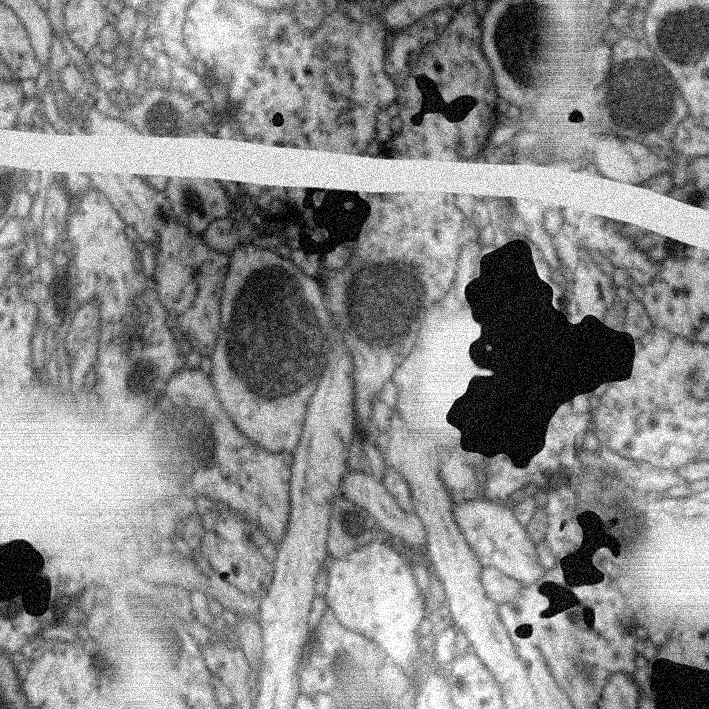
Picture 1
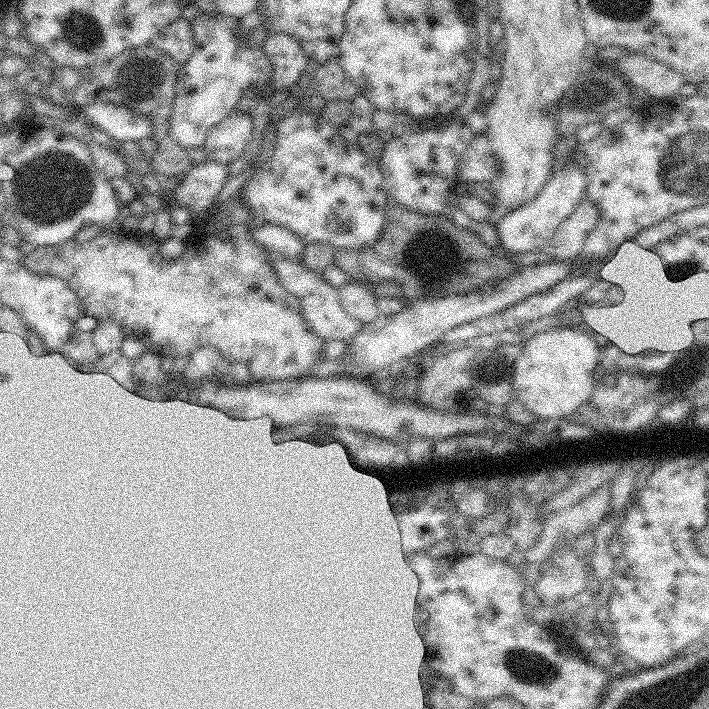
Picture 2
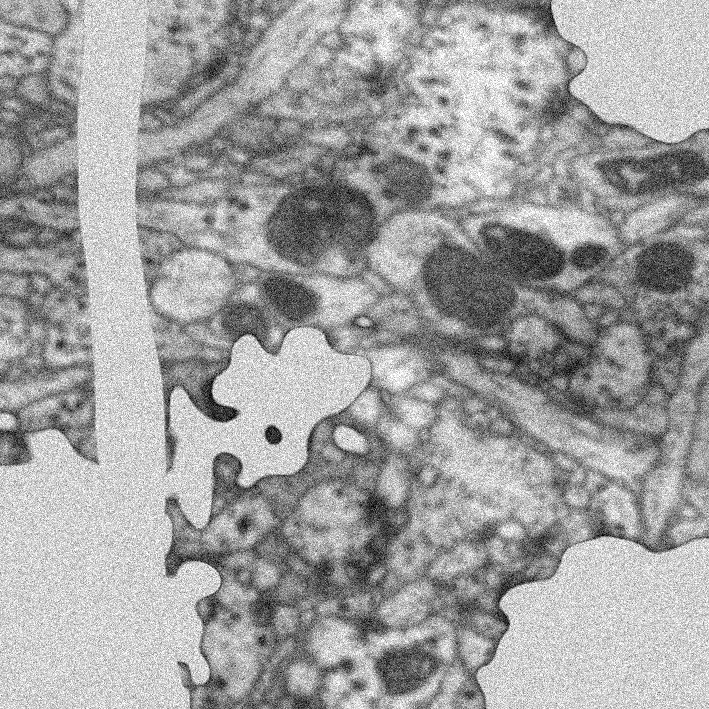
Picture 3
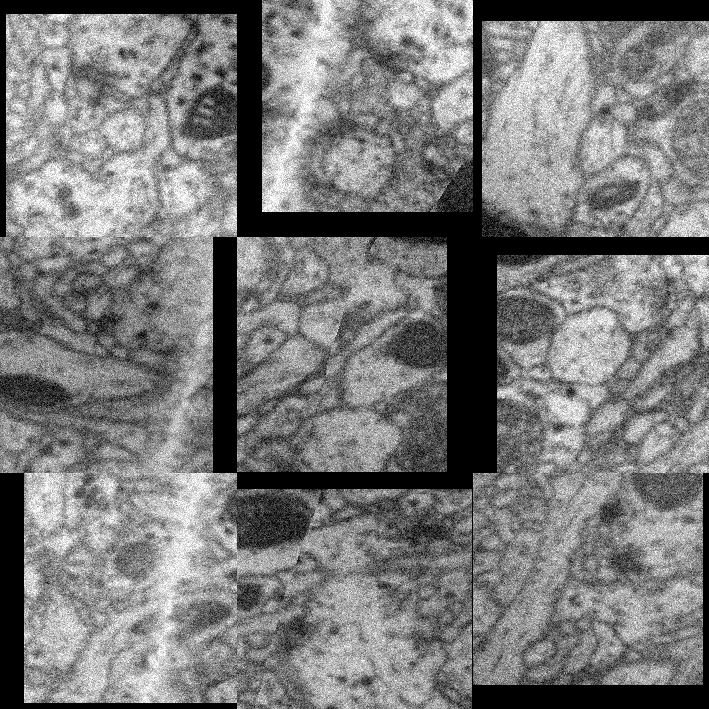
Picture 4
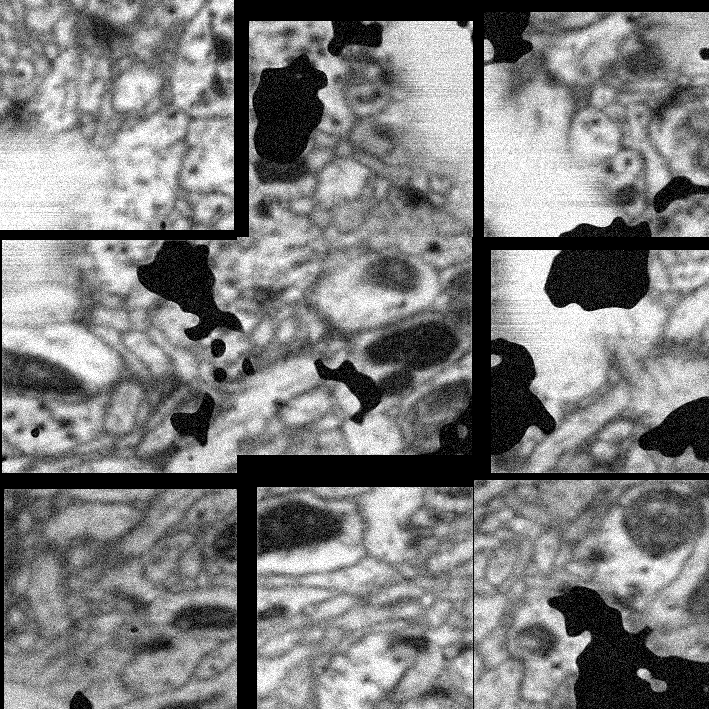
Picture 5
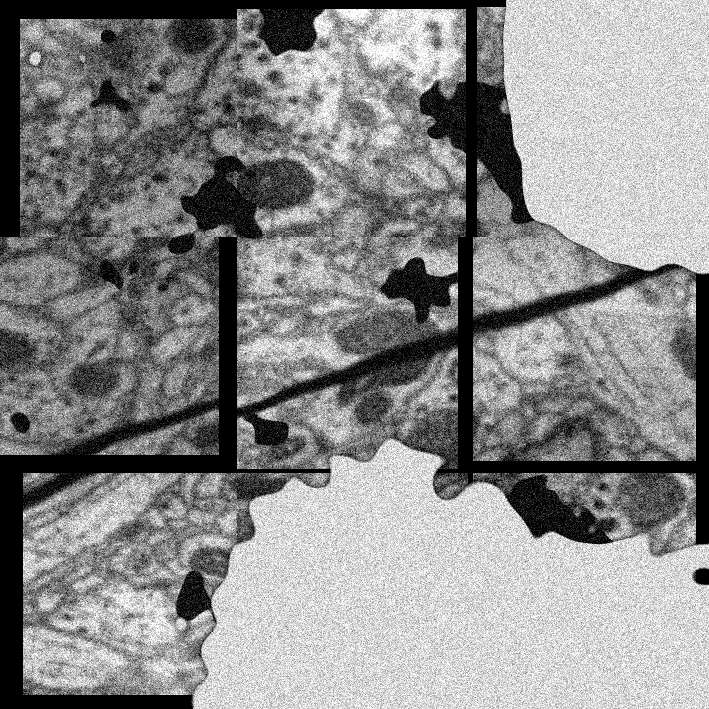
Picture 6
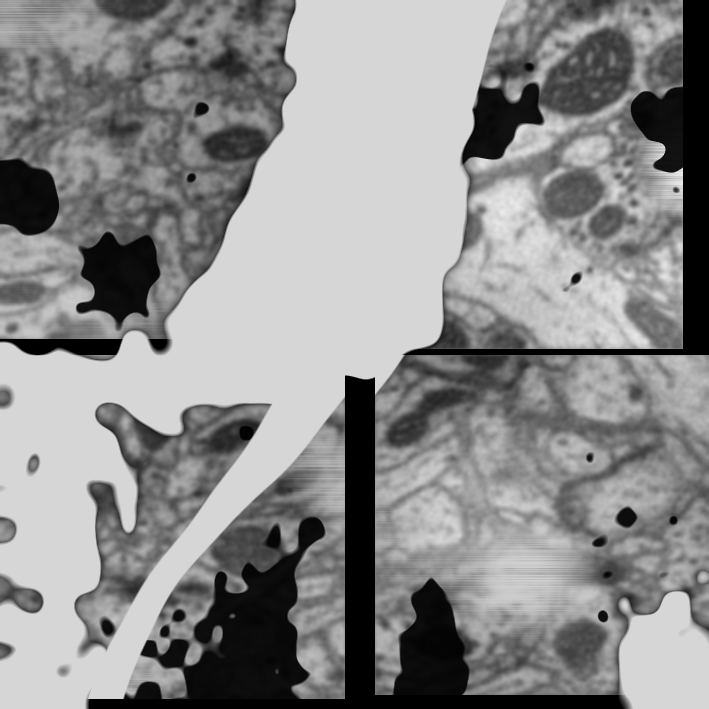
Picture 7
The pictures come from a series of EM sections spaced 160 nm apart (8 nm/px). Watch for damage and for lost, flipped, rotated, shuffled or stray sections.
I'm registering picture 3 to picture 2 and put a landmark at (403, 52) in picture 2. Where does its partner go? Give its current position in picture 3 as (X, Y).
(213, 627)

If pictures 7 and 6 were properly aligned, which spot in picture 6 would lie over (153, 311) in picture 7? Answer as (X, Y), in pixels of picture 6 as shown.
(178, 334)

